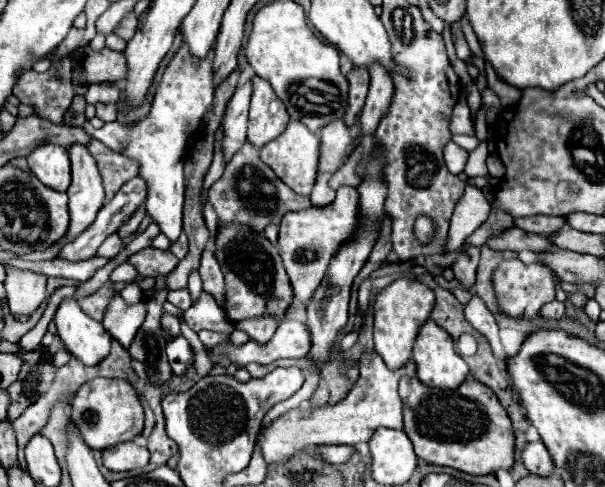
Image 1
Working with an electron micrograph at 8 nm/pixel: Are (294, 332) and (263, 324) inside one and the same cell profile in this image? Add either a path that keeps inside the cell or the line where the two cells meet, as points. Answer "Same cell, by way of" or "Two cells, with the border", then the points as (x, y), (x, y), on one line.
Two cells, with the border (249, 339), (256, 340), (259, 341), (261, 344), (264, 344), (274, 336), (274, 333), (276, 332), (276, 329), (279, 325)

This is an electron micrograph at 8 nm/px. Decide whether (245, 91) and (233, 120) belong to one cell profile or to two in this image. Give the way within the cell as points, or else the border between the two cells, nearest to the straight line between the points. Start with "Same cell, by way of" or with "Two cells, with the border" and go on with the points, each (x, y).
Same cell, by way of (232, 119)

